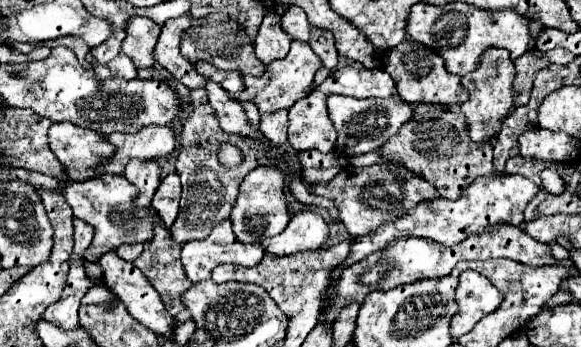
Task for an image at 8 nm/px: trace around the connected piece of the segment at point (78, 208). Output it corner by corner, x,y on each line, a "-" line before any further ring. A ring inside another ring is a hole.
105,174
101,178
93,178
87,182
69,180
65,186
65,198
73,208
73,216
85,220
95,228
95,238
89,250
83,254
87,262
97,262
103,254
117,250
123,244
145,244
153,238
153,226
159,222
157,212
149,206
149,210
141,210
133,206
133,198
137,198
137,188
127,182
121,174
-
149,212
149,218
147,218

